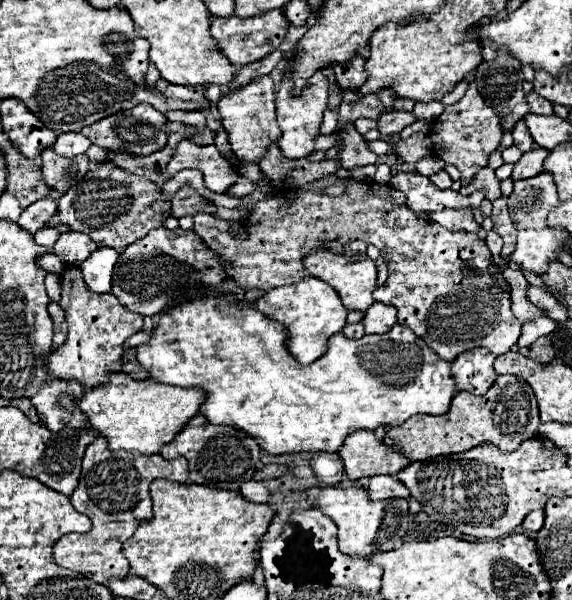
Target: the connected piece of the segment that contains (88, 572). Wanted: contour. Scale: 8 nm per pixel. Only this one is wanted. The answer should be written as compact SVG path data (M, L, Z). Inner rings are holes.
M99 436L95 438L85 452L83 458L83 470L81 470L81 480L77 490L71 494L71 504L87 514L93 522L93 528L89 534L67 534L63 536L55 546L53 546L53 560L55 564L59 564L61 568L69 568L97 584L107 584L111 578L119 578L125 580L129 574L129 562L123 556L123 542L127 538L133 536L133 532L139 528L139 524L143 520L151 520L153 512L151 512L151 496L149 496L149 484L157 478L165 478L165 480L173 480L173 482L185 482L187 480L187 460L183 456L175 458L175 460L165 460L159 454L153 454L151 458L147 456L139 456L135 458L135 454L115 454L109 450L107 446L107 438Z

